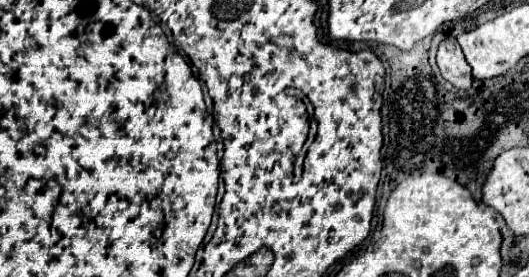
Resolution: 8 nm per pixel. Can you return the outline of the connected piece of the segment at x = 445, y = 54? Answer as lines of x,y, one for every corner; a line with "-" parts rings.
444,39
438,47
436,53
436,63
440,67
442,77
452,83
456,89
464,91
472,87
472,73
470,73
470,65
466,63
462,49
458,45
456,39

